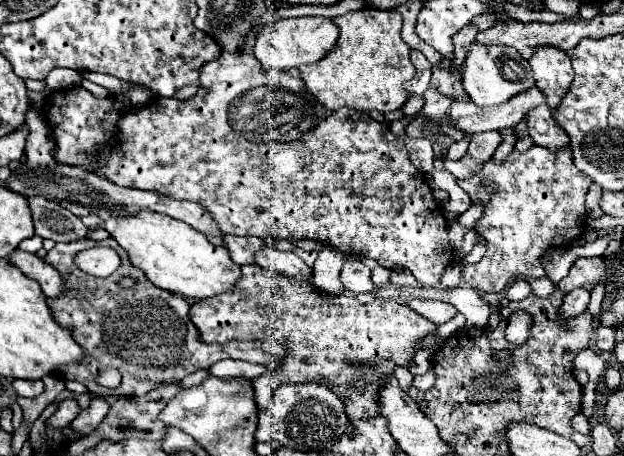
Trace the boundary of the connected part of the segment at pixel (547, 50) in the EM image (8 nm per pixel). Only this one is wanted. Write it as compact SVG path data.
M538 46L534 56L530 58L530 68L534 74L536 86L546 96L548 106L556 110L574 78L568 54L552 46Z

